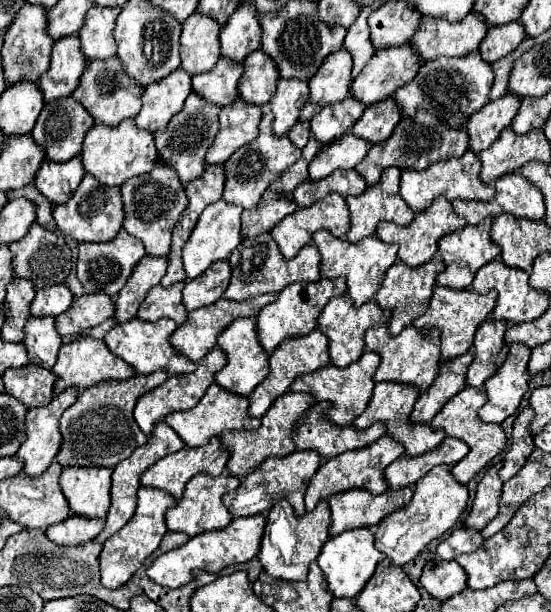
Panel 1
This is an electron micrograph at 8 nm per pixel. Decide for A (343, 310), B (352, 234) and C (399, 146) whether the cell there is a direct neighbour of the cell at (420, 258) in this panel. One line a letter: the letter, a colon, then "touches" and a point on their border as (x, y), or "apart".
A: apart
B: touches (394, 223)
C: apart

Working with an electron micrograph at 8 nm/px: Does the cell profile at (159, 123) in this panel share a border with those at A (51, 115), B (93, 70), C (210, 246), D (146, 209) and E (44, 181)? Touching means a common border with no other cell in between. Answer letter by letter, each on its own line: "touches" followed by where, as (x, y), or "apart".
A: apart
B: touches (141, 102)
C: apart
D: apart
E: apart

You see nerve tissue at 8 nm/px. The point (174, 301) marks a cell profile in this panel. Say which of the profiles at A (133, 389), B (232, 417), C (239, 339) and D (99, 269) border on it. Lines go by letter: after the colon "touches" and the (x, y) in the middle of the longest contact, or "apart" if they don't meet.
A: apart
B: apart
C: apart
D: apart

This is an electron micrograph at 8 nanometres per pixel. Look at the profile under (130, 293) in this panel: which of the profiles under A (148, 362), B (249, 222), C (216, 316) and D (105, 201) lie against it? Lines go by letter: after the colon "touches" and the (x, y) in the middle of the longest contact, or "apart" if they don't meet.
A: touches (125, 321)
B: apart
C: apart
D: apart

